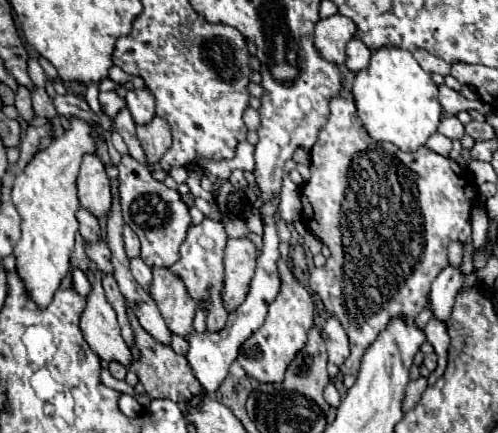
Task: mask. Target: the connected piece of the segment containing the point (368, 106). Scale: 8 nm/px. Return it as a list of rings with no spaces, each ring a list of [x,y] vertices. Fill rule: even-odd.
[[[399,47],[377,49],[371,55],[371,65],[355,75],[353,97],[363,125],[375,141],[387,141],[401,151],[417,151],[429,135],[437,131],[441,121],[441,103],[437,99],[437,85],[425,73],[415,57]]]

